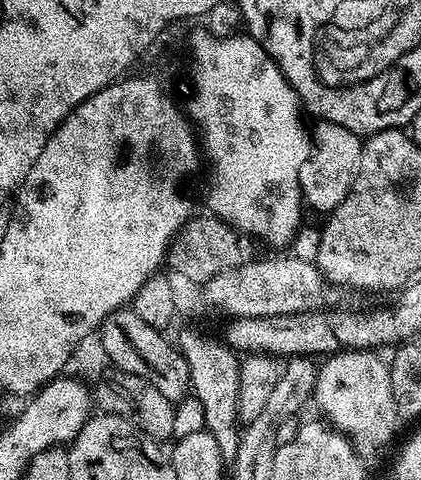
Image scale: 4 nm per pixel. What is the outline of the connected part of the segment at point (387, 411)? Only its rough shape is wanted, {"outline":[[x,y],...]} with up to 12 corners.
{"outline":[[327,355],[314,402],[361,456],[396,434],[389,363]]}

